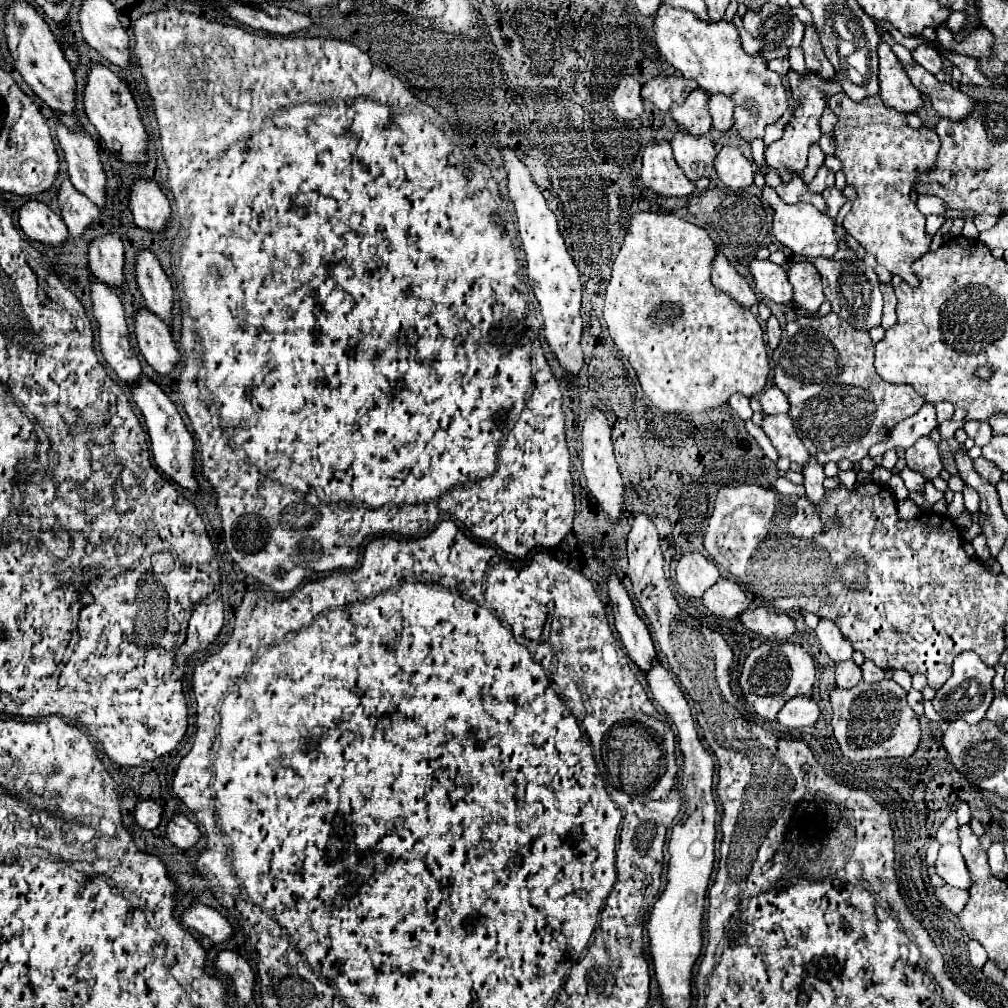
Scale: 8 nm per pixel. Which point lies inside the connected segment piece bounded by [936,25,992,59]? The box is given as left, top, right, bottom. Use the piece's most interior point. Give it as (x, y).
(976, 44)

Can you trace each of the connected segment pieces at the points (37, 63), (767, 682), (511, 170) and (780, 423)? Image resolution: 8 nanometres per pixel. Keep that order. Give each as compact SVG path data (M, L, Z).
M14 1L4 9L4 33L8 41L8 49L14 57L14 65L24 77L24 81L30 85L30 89L46 101L54 113L62 113L62 123L76 129L78 119L74 117L74 75L70 69L70 63L66 61L62 47L50 33L44 19L38 15L38 11L28 1Z
M766 641L760 647L752 649L744 661L744 669L740 675L740 687L744 691L744 699L756 709L756 713L764 719L776 719L780 707L796 697L806 695L814 685L814 661L806 649L788 641Z
M512 147L502 149L504 169L508 175L508 195L516 207L518 217L518 231L522 239L522 247L526 251L528 261L528 279L532 285L532 291L540 303L542 317L544 317L544 335L550 343L554 355L558 357L560 365L566 369L566 373L576 373L576 361L582 361L582 349L580 349L580 337L582 337L582 284L578 267L574 265L572 256L566 249L566 243L562 239L562 233L558 229L558 220L546 205L546 199L538 185L534 183L530 171L518 157L518 153Z
M764 415L762 431L770 437L780 457L786 457L798 463L800 467L806 467L806 463L810 461L810 453L796 435L792 427L792 419L788 415Z

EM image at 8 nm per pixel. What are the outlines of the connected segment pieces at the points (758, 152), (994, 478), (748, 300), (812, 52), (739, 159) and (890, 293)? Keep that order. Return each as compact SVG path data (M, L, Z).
M754 139L750 147L752 147L752 157L754 157L754 163L756 163L758 167L766 165L766 161L764 161L764 143L762 143L762 139Z
M978 457L978 459L974 459L974 469L978 471L978 475L980 477L984 477L988 483L992 483L992 485L996 485L1000 479L1002 479L1002 473L1000 473L1000 469L996 469L996 465L992 465L988 459L984 459L984 457Z
M718 253L712 265L712 283L722 289L724 293L728 293L728 297L732 297L742 309L752 309L758 299L754 295L754 291L750 289L750 285L746 283L746 279L742 275L736 273L736 269L728 263L728 259Z
M806 27L804 33L804 41L802 41L802 51L806 57L806 67L810 73L820 73L820 77L824 77L824 81L834 81L834 69L830 65L830 61L824 57L818 33L814 27Z
M722 147L714 161L720 181L728 189L744 189L754 183L754 167L738 147Z
M882 285L882 297L884 297L884 313L882 313L882 327L890 329L892 325L896 325L896 295L892 285Z

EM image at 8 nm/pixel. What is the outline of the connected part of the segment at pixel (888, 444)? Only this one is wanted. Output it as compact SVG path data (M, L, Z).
M926 403L926 405L920 409L920 413L914 413L912 417L906 417L904 421L900 421L900 423L890 431L890 435L888 435L886 439L873 445L869 450L869 456L873 458L877 455L883 455L886 451L896 449L896 447L908 449L908 447L912 447L920 437L930 435L930 431L932 431L934 427L938 427L936 423L938 423L938 421L936 421L936 411L934 411L934 407L932 407L930 403Z

